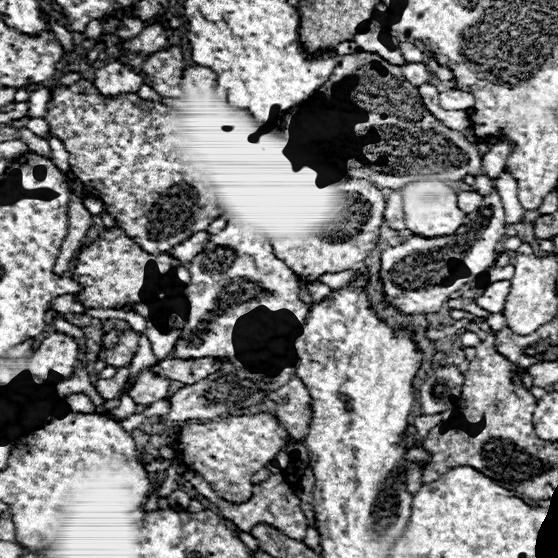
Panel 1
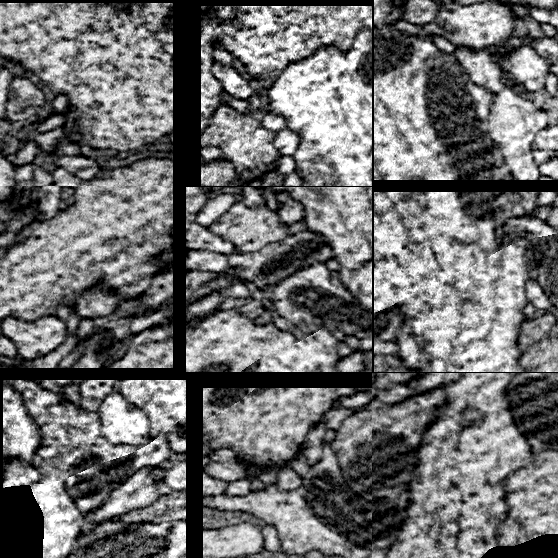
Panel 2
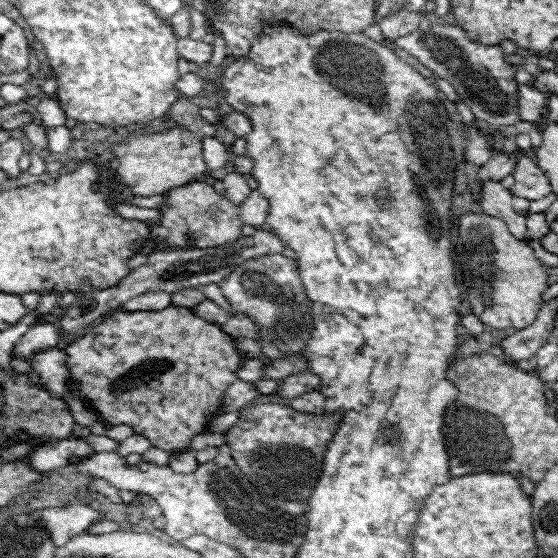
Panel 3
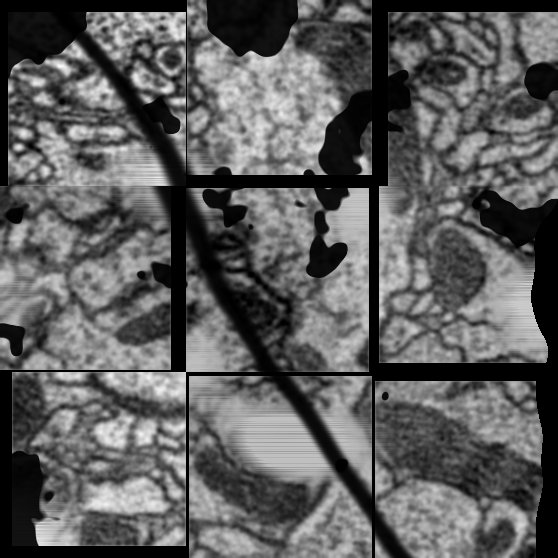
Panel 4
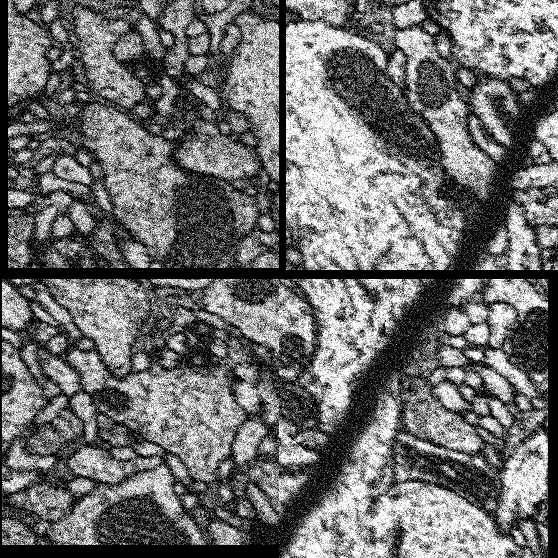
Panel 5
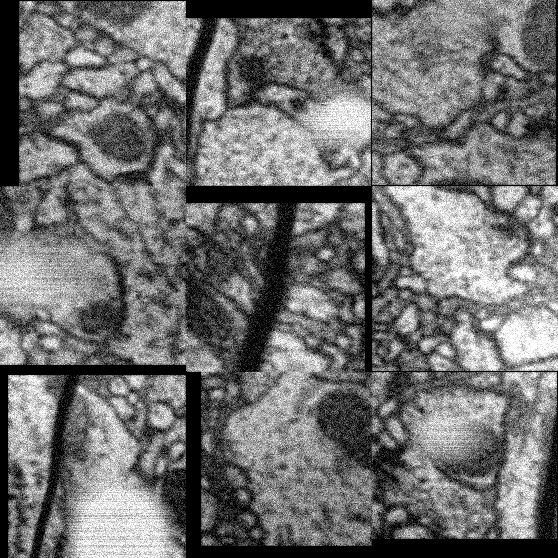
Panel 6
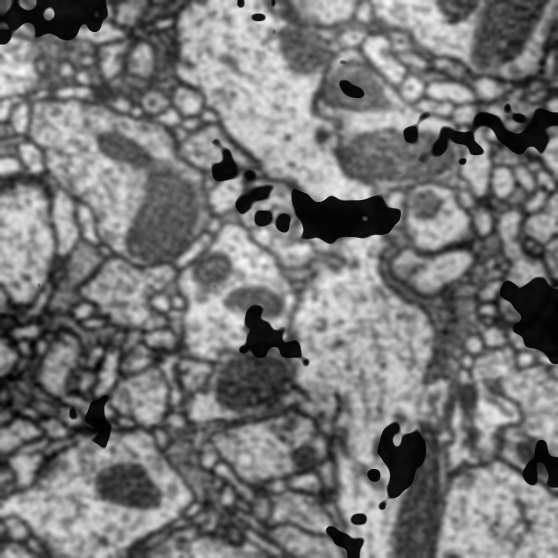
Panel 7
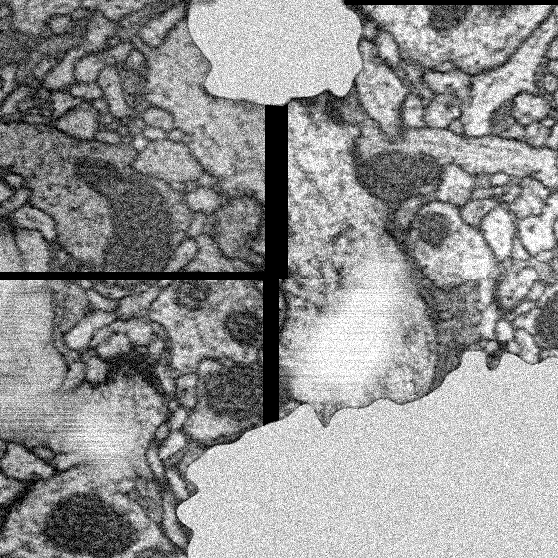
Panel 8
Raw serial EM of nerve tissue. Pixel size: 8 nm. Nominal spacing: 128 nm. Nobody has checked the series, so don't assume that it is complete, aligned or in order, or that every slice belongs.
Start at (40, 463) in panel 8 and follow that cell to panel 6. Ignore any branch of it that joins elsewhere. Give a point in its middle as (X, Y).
(115, 81)

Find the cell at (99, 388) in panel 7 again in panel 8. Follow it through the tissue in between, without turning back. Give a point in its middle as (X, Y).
(97, 370)

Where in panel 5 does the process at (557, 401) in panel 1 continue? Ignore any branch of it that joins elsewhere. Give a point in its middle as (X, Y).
(526, 483)

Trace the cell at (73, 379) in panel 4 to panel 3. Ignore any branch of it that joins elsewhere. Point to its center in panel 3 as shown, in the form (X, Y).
(52, 368)

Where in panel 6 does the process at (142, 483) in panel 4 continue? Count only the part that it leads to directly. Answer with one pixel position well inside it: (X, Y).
(36, 155)

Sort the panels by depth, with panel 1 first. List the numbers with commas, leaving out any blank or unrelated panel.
1, 7, 8, 5, 6, 3, 2, 4

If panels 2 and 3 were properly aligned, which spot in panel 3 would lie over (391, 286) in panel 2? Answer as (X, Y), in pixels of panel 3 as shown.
(350, 283)

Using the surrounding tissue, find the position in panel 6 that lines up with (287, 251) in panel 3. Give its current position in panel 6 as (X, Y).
(98, 243)

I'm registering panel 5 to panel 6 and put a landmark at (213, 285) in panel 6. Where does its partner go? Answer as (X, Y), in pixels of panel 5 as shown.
(424, 107)

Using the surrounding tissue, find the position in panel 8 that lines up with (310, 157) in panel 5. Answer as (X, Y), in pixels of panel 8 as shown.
(241, 151)

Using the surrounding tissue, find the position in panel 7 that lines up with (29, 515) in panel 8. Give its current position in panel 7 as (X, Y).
(70, 479)

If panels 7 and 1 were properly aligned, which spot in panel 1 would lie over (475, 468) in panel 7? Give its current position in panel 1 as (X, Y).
(444, 476)

